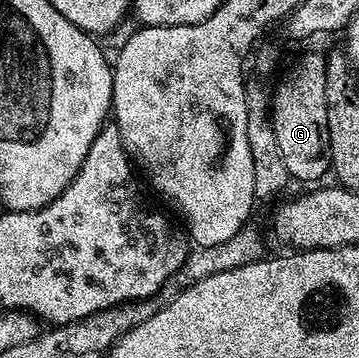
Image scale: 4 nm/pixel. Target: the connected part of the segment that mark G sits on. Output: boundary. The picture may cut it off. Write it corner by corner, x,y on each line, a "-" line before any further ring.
308,52
284,77
280,80
280,85
276,88
276,93
273,91
270,96
270,111
272,114
272,125
274,126
274,135
278,137
278,150
282,150
282,162
286,162
286,170
289,177
293,181
296,180
316,180
312,182
320,182
324,175
329,175
332,159
328,153
328,103
326,102
326,66
327,59
323,55
319,56
316,52

